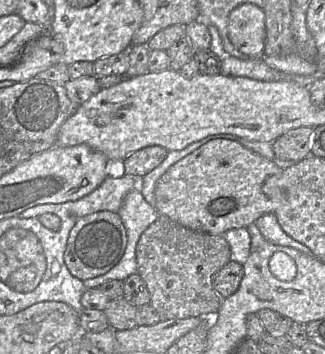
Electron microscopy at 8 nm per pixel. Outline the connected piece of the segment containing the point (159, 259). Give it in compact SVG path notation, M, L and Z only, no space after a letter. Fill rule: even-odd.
M158 214L156 220L141 234L136 247L137 273L146 283L150 304L162 320L214 317L223 298L213 288L213 276L231 260L230 257L230 245L221 234L192 230L162 214Z

